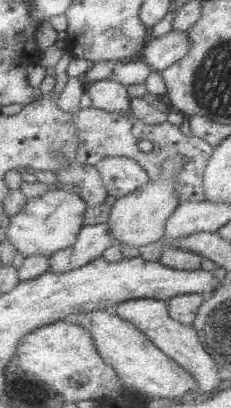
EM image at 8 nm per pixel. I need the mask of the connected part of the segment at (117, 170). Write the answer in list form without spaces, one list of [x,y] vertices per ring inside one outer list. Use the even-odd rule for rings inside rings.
[[[109,156],[95,166],[101,172],[109,194],[115,199],[130,195],[153,180],[142,164],[127,156]]]

